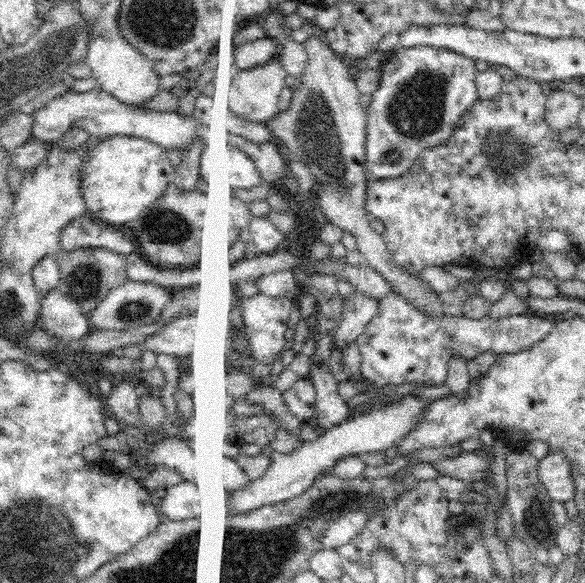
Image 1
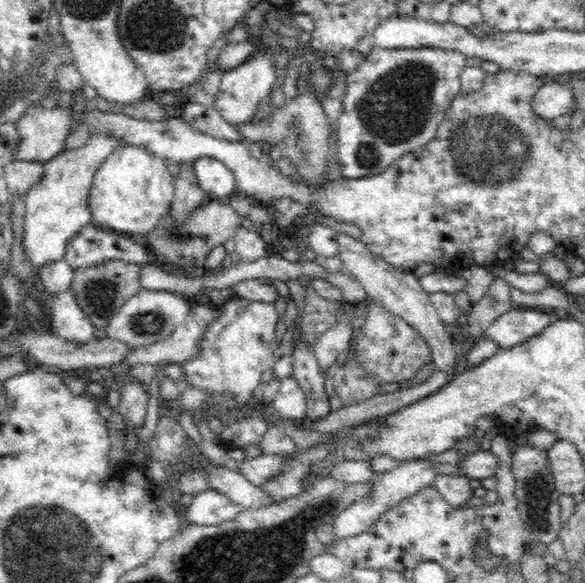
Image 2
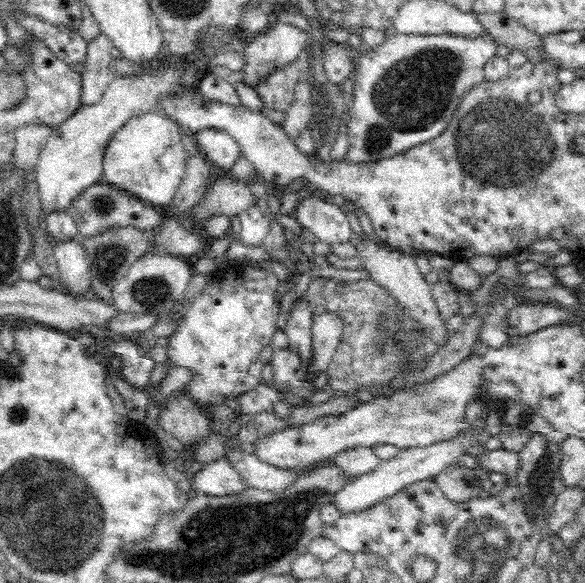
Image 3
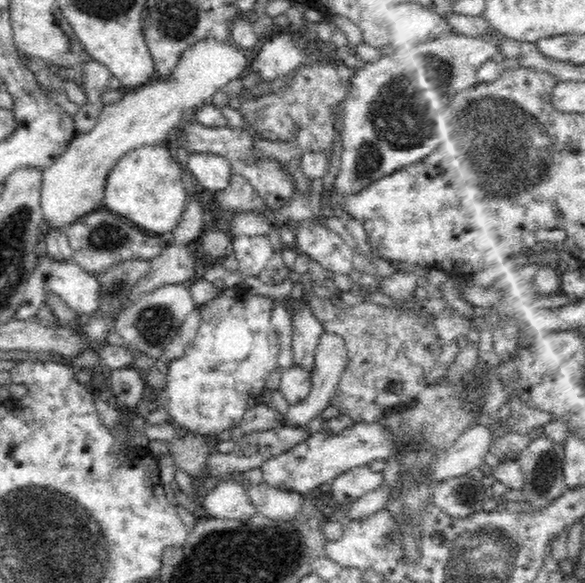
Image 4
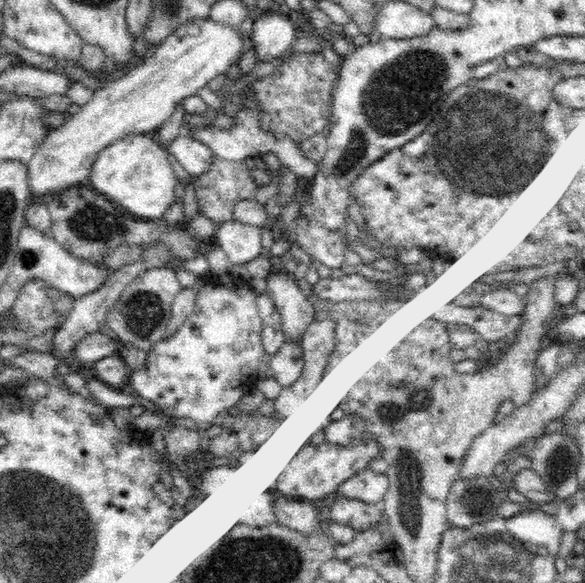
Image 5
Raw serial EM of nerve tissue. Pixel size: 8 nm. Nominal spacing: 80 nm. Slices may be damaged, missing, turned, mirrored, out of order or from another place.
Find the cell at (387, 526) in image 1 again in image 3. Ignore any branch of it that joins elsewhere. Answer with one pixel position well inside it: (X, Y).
(481, 546)

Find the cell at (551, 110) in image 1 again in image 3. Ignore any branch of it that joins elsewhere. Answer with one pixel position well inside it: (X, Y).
(583, 95)

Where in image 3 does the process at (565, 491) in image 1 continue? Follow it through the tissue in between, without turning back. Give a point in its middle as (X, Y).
(577, 461)

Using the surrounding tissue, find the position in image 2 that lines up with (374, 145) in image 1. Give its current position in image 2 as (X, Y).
(351, 146)

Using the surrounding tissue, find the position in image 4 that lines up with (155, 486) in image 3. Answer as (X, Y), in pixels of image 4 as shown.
(154, 512)

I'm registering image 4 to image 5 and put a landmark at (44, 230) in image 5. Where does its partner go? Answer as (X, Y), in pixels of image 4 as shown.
(62, 248)

